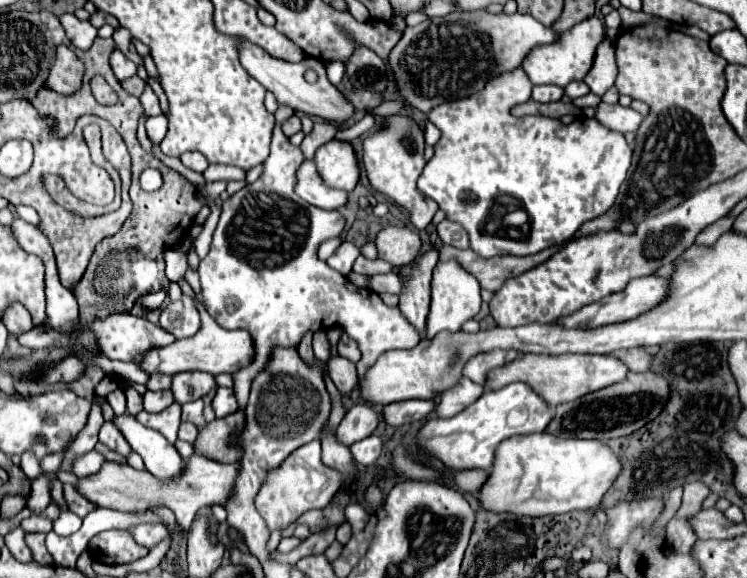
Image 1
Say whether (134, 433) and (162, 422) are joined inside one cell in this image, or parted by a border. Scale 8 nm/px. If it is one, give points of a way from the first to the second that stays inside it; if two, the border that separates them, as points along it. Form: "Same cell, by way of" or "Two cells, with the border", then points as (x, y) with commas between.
Two cells, with the border (135, 416), (141, 425), (157, 430), (157, 433), (162, 434), (170, 444), (174, 445)

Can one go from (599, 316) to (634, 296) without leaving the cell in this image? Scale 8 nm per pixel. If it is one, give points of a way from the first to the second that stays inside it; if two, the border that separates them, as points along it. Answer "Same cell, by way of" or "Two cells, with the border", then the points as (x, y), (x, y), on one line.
Same cell, by way of (613, 308)

